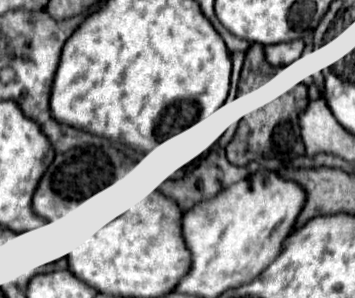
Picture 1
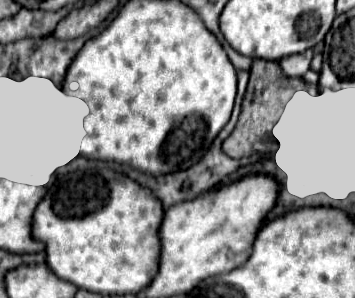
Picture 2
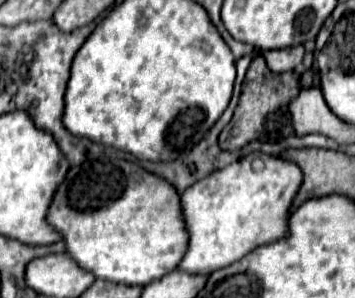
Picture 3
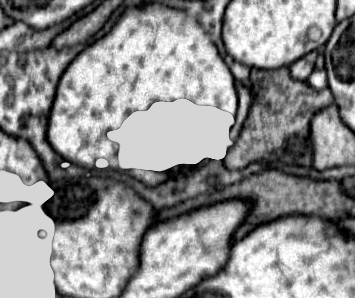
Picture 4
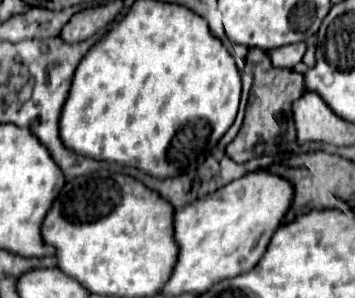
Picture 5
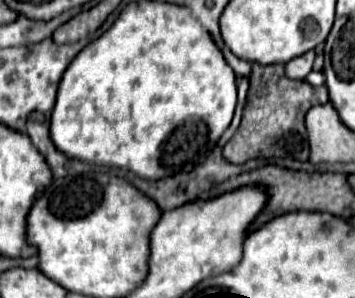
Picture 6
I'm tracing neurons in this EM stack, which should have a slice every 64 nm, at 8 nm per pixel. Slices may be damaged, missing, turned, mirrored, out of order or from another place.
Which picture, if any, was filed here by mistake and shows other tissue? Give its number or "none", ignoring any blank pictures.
none

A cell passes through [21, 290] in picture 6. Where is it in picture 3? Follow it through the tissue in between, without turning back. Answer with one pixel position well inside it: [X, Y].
[57, 276]

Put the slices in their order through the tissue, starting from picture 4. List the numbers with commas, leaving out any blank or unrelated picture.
4, 6, 2, 5, 1, 3

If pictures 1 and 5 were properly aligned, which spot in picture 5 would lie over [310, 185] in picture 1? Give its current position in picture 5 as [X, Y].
[306, 177]

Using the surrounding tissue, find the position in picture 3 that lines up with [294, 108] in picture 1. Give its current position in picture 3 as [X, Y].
[290, 100]

